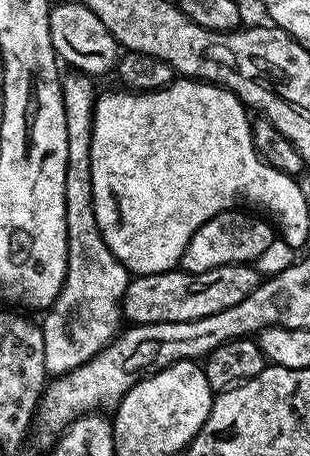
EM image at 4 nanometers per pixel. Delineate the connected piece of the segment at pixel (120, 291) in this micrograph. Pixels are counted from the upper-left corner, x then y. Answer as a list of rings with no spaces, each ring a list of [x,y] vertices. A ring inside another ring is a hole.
[[[78,72],[67,73],[62,80],[64,125],[68,127],[68,160],[64,172],[64,224],[66,225],[66,275],[60,296],[41,319],[44,336],[44,360],[50,376],[67,374],[80,368],[105,346],[109,346],[123,325],[123,298],[132,275],[112,256],[96,224],[92,200],[92,124],[96,89],[89,77]]]

